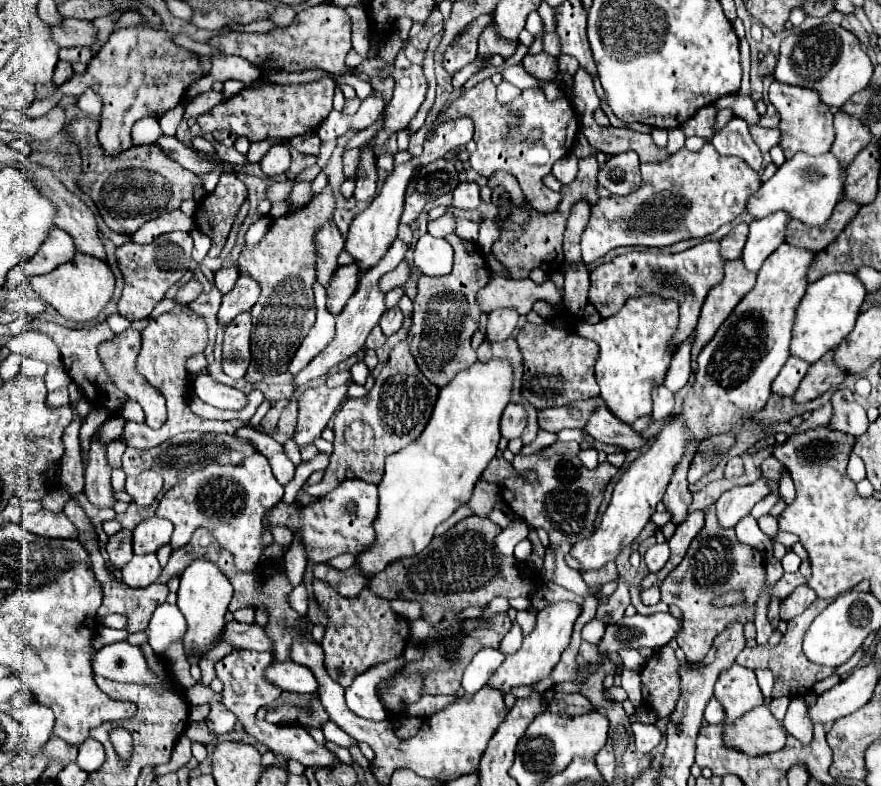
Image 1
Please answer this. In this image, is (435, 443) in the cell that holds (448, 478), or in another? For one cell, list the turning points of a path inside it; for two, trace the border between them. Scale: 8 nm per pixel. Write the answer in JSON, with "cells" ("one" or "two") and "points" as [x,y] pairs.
{"cells":"one","points":[[453,468]]}

